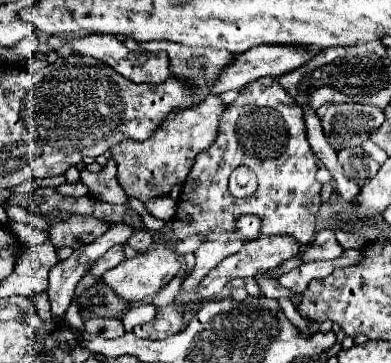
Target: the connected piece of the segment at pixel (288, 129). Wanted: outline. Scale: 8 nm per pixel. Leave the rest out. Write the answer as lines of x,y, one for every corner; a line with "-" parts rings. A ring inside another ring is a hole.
262,77
246,85
246,91
224,111
214,145
196,157
196,163
184,183
182,201
178,201
172,219
176,239
188,235
204,235
204,245
198,249
196,267
184,279
182,289
196,289
200,281
228,255
242,247
242,239
234,233
234,221
240,215
252,213
262,219
262,233
292,235
300,243
314,237
314,221
322,207
322,185
316,181
318,163
304,133
302,107
284,93
274,77
-
238,165
250,167
258,175
258,191
252,199
236,199
228,191
228,177

